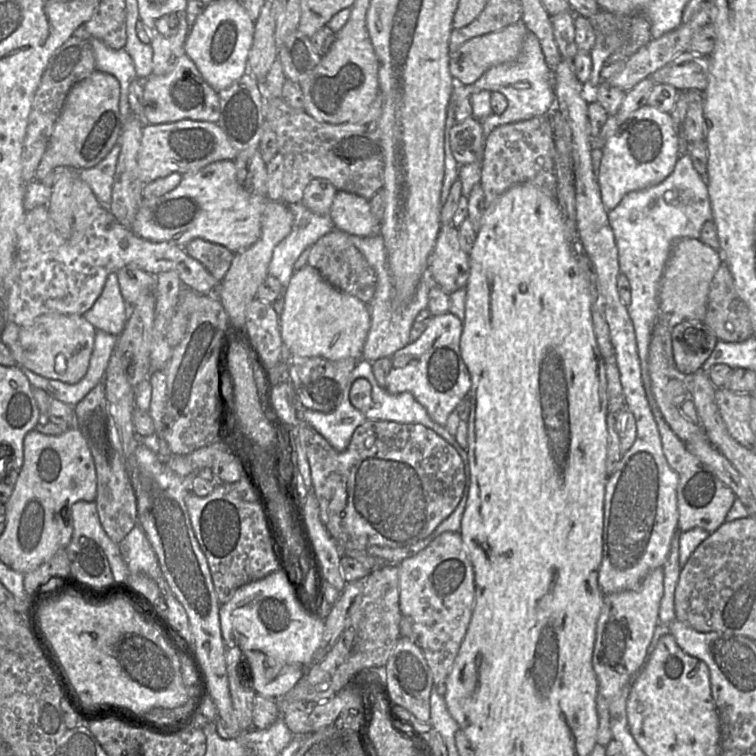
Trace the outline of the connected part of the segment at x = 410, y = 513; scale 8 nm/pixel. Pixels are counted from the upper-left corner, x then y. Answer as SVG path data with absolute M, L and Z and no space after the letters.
M304 420L291 428L296 445L301 445L306 452L321 521L341 551L366 551L372 546L409 547L431 535L462 499L465 487L462 458L446 440L421 424L366 421L356 428L343 452L336 451Z

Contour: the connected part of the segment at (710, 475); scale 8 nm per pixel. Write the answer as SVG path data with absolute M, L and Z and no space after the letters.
M653 413L656 421L664 455L670 467L678 474L677 486L678 529L680 532L695 527L706 530L709 534L716 531L724 522L736 498L734 492L726 486L709 468L686 449L686 444L671 430L664 417Z

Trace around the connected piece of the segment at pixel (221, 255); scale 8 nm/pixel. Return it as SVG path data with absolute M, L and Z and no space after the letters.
M194 238L184 247L188 255L199 261L220 282L229 269L234 253L223 245Z

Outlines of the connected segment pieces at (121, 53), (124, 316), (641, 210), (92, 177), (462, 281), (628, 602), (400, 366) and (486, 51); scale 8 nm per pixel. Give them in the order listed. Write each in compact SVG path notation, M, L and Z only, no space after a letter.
M84 24L79 26L72 36L90 42L94 53L96 71L107 72L118 80L120 84L119 112L123 125L132 115L128 100L129 85L134 79L137 79L131 57L124 48L114 50L101 40L92 37L86 31Z
M110 273L93 306L82 316L97 330L119 336L128 320L130 307L120 291L117 273Z
M689 152L677 160L673 172L660 184L644 190L630 192L624 196L619 205L608 212L608 219L613 229L618 249L620 273L629 280L631 301L626 307L632 321L640 363L648 368L649 345L653 327L659 314L659 284L671 254L673 245L680 239L699 239L703 224L712 220L712 209L705 177L693 167Z
M117 142L97 165L79 171L80 178L89 185L98 201L107 206L108 210L120 150L120 144Z
M453 224L441 226L428 271L435 284L447 294L466 287L470 275L469 255L462 250L458 228Z
M664 569L650 571L636 590L605 595L596 624L592 657L598 679L596 710L598 715L597 743L607 747L613 739L610 728L610 707L623 687L640 671L648 658L648 647L659 623L660 602L664 593Z
M450 312L432 316L422 335L398 350L386 377L385 389L390 394L409 392L426 409L429 417L445 426L448 416L466 399L471 379L460 353L462 322Z
M520 21L499 31L474 37L450 52L449 71L457 84L472 85L491 67L514 61L520 54L529 30Z

